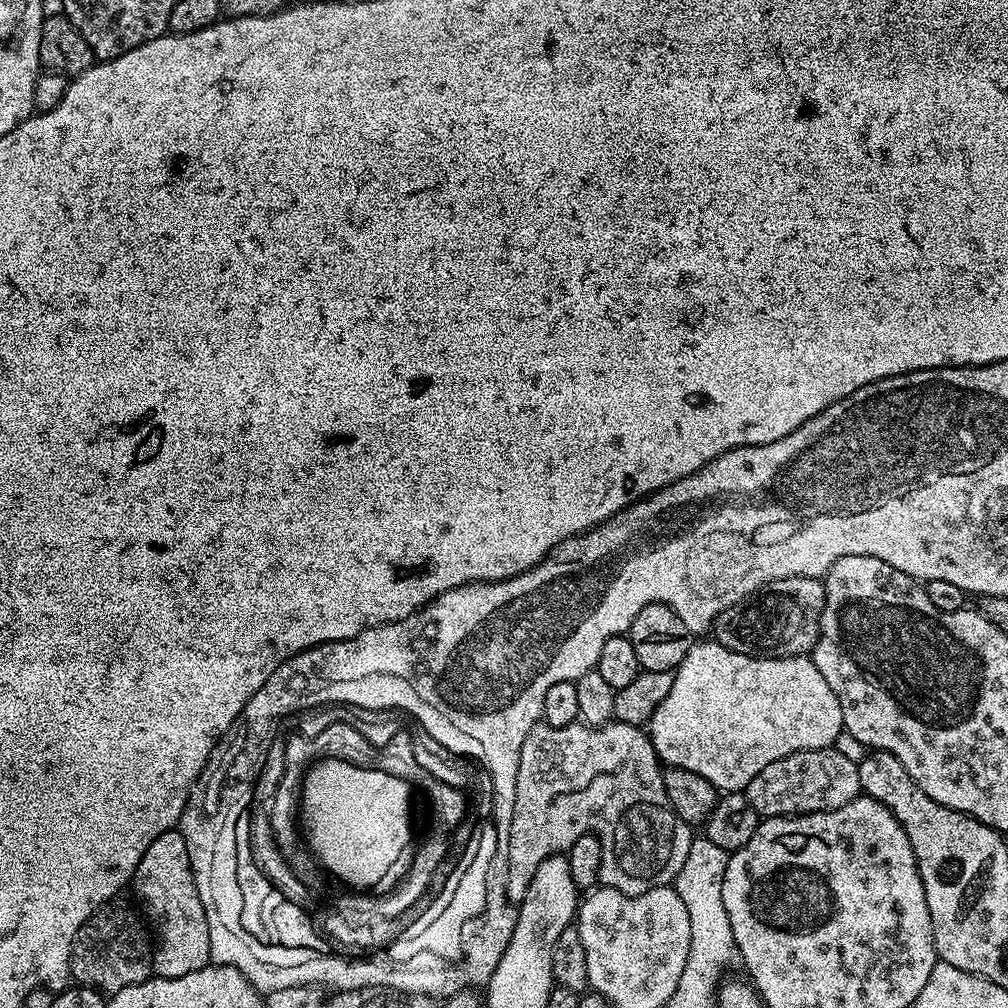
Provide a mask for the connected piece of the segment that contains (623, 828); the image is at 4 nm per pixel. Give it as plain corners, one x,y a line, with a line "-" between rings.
543,722
536,725
530,734
526,734
526,742
522,742
522,754
518,758
518,794
514,802
514,822
510,822
510,866
508,876
502,880
504,893
509,901
519,902
526,898
526,890
530,886
530,878
546,862
546,858
557,854
567,853
578,838
589,834
597,836
602,842
602,866
600,867
600,884
605,888
622,890
622,894
637,896
646,894
646,890
651,888
666,888
675,881
678,870
682,870
682,862
686,862
686,854
690,854
690,846
694,839
693,829
670,806
670,798
666,798
666,786
664,785
664,774
662,771
662,761
656,755
652,741
648,738
648,733
643,727
634,724
621,724
619,722
609,722
601,724
599,728
592,728
583,722
577,722
570,726
555,728

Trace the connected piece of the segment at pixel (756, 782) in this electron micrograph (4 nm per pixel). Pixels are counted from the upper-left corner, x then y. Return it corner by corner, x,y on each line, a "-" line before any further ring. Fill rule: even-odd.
836,747
802,750
770,762
766,770
758,770
748,783
746,795
750,806
761,816
805,816
811,812
838,810
846,802
861,795
860,766
850,762

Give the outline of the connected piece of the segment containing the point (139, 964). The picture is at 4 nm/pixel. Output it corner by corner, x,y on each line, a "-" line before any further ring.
109,902
99,908
81,926
72,943
68,967
71,979
77,985
95,988
101,994
111,994
126,986
140,984
153,975
154,944
149,929
139,915
136,917
126,905
120,903

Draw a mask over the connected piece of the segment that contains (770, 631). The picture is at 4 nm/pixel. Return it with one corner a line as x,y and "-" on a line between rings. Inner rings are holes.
787,576
722,610
714,625
714,639
716,643
747,656
808,656
820,636
823,609
824,585
817,577

